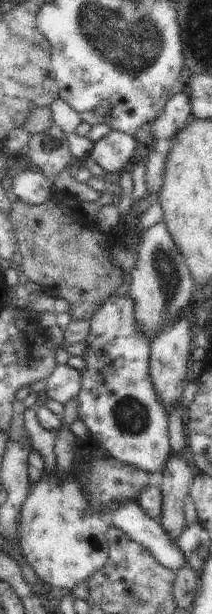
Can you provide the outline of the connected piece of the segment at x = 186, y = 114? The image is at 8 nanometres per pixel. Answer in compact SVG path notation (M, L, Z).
M181 88L168 103L168 109L152 125L152 134L158 140L170 140L180 135L180 131L186 128L190 115L194 114L193 109L190 93Z

